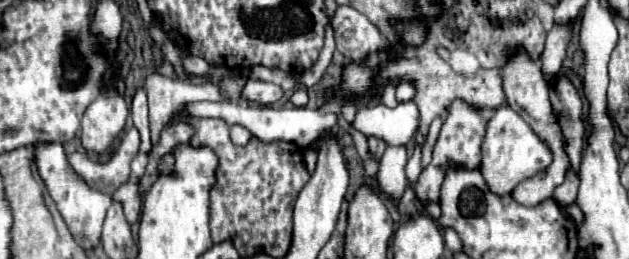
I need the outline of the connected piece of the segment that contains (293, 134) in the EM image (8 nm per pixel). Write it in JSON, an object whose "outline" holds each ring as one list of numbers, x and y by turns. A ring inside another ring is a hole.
{"outline":[[196,102,196,104,186,104,186,112,198,118,224,118,230,126,240,124,244,128,248,128,252,132,252,136,256,136,262,142,292,142,300,148,310,146,316,138,322,136,322,132,328,132,328,128,334,128,338,124,338,116,340,110,332,110,326,108,324,110,310,110,310,108,264,108,260,110,254,104,222,104,222,102]]}

